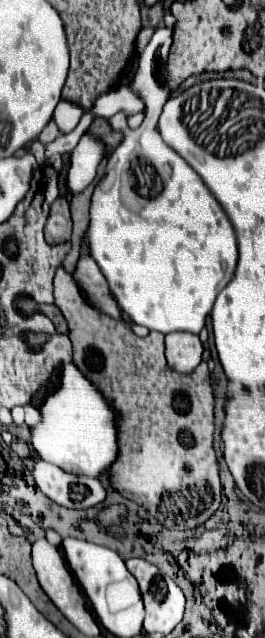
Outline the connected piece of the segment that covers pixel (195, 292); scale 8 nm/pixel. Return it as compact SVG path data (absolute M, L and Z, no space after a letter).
M160 27L154 31L144 51L133 59L129 73L133 82L131 86L144 101L146 117L137 129L128 127L123 113L118 112L109 119L112 129L124 131L124 139L112 151L106 173L94 189L90 207L90 253L108 279L112 295L134 323L144 325L150 331L160 331L164 335L174 331L200 333L200 329L206 325L208 313L212 311L216 295L230 283L238 261L236 233L232 229L232 223L228 221L226 213L216 203L208 187L192 171L192 167L166 143L162 147L156 147L156 143L162 141L156 137L158 117L170 97L170 87L162 75L170 45L172 29Z

